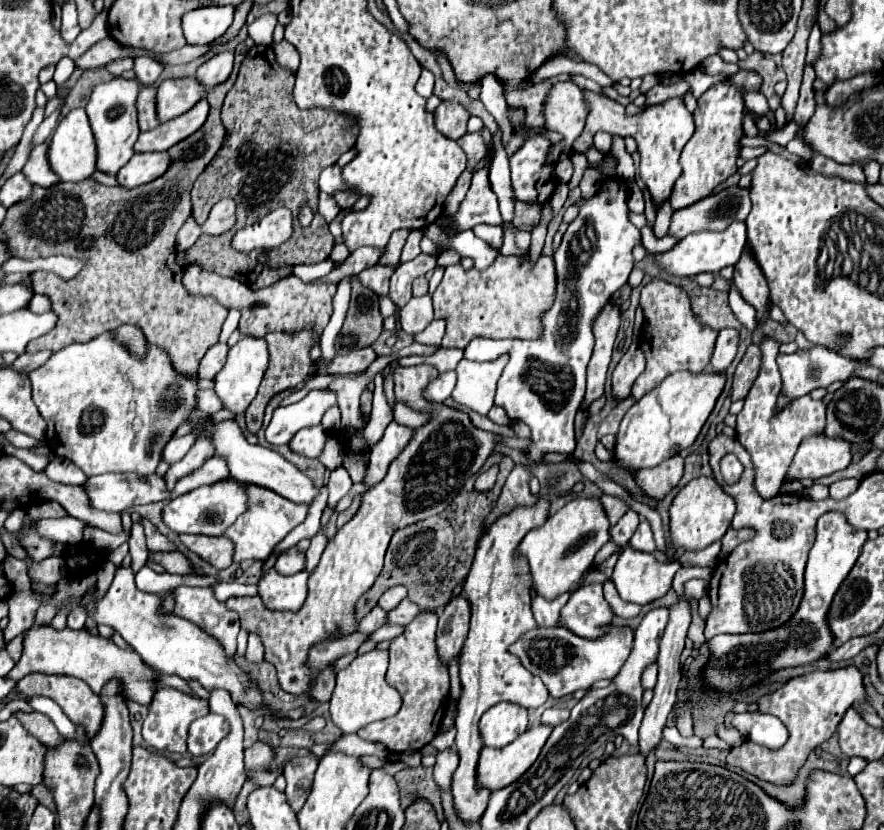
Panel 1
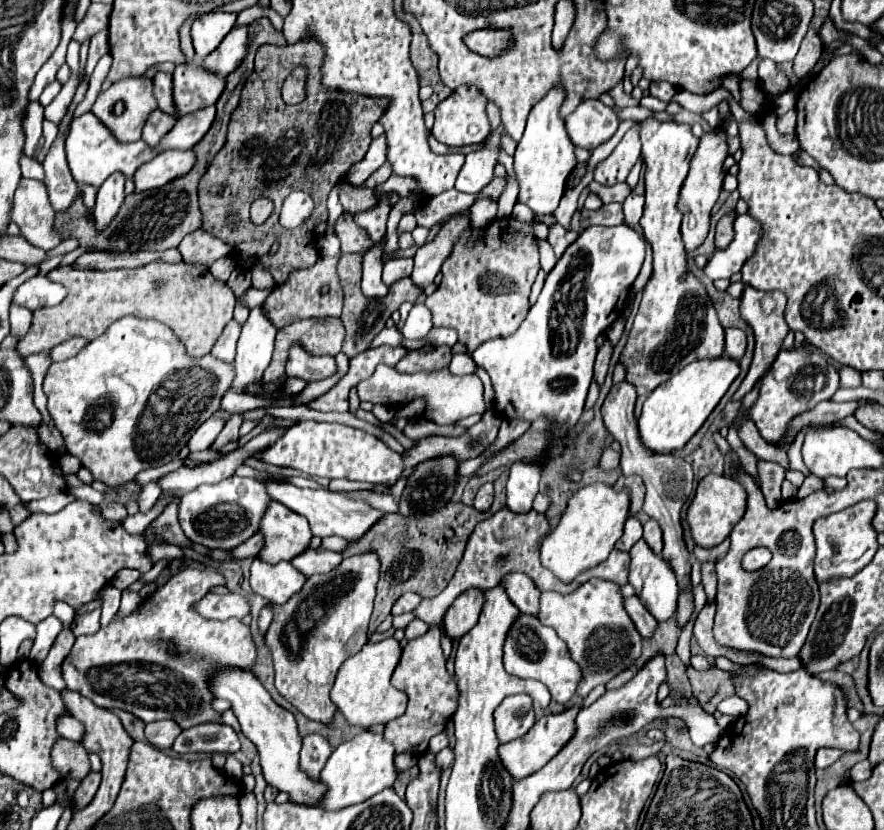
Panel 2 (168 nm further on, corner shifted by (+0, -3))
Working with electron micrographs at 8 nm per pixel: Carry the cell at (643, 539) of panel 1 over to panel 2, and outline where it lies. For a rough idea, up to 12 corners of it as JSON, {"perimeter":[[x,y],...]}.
{"perimeter":[[654,519],[644,523],[644,541],[656,555],[662,551],[662,531]]}

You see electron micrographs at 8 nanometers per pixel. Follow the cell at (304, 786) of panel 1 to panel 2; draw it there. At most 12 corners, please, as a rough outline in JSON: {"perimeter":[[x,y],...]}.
{"perimeter":[[308,735],[300,751],[300,767],[310,779],[332,753],[324,737]]}

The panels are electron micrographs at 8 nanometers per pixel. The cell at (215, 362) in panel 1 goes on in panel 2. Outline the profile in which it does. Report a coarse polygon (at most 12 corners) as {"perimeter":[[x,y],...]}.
{"perimeter":[[240,325],[224,327],[210,355],[226,363],[234,361]]}

